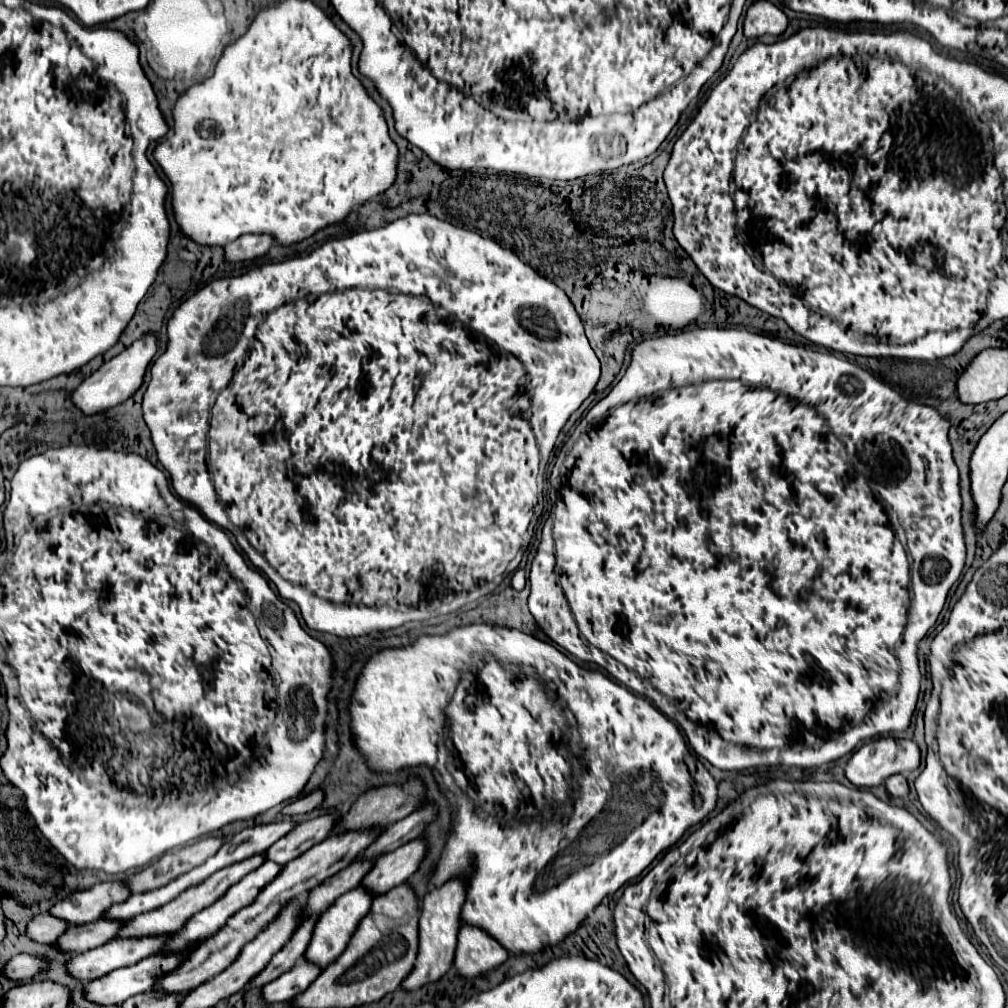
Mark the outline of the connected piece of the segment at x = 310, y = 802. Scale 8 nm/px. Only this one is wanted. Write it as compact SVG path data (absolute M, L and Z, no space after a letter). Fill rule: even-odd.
M316 788L314 792L310 792L310 794L306 794L306 796L302 796L302 798L294 800L292 804L288 804L288 806L284 808L284 814L310 812L310 810L318 808L318 806L322 804L322 800L324 800L324 790L322 790L322 788Z

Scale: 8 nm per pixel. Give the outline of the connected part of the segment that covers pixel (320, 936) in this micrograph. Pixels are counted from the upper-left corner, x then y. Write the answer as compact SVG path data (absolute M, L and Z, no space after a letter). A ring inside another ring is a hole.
M358 886L346 894L342 894L316 922L314 926L314 932L312 932L312 940L310 940L310 946L306 950L306 958L322 968L326 968L328 964L332 964L342 952L344 952L344 946L350 942L352 934L354 934L354 928L358 928L358 924L362 922L362 918L370 912L370 906L372 906L372 900L376 898L376 894L370 894L370 890Z

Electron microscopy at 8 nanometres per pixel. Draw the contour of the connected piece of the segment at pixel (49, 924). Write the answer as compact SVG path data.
M40 914L30 920L28 936L36 942L56 942L58 936L62 936L68 928L70 924L62 922L62 918L54 918L52 914Z

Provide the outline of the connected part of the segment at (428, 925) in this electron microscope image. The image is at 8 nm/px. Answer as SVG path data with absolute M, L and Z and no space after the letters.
M456 876L444 882L442 886L432 888L424 902L422 902L422 916L420 916L420 948L418 948L418 960L410 976L402 982L402 988L416 990L428 982L438 980L442 974L446 974L454 962L456 944L458 944L458 930L462 926L462 906L466 902L466 890L468 890L468 878Z

